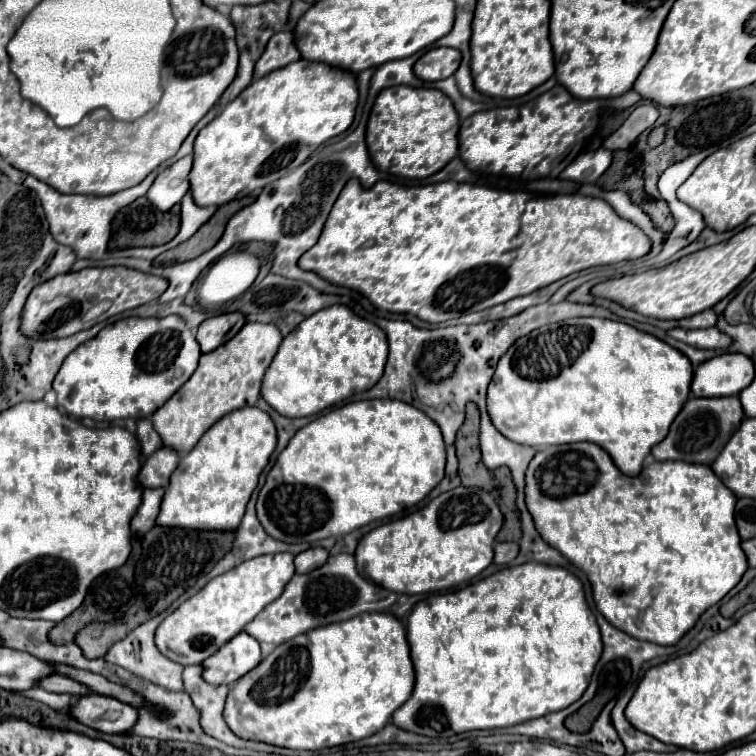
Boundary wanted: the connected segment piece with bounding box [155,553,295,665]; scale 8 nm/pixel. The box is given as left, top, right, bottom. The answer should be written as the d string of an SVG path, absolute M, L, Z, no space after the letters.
M293 553L261 555L209 581L197 595L181 603L157 627L155 643L159 651L163 651L163 655L181 665L203 663L237 633L241 633L243 627L253 621L257 613L261 613L269 603L281 597L285 585L295 575L293 559Z

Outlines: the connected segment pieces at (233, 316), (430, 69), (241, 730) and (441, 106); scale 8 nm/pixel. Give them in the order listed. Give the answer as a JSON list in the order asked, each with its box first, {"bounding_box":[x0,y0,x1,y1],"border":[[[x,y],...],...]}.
[{"bounding_box":[197,313,245,353],"border":[[[223,313],[205,319],[199,325],[197,331],[197,341],[201,345],[203,353],[209,353],[217,349],[219,345],[227,343],[231,337],[237,335],[237,331],[245,325],[245,315],[243,313]]]},{"bounding_box":[415,47,461,81],"border":[[[433,47],[429,51],[425,51],[417,63],[415,63],[415,75],[423,81],[439,81],[439,79],[447,79],[451,77],[457,67],[461,55],[457,49],[451,47]]]},{"bounding_box":[223,613,415,751],"border":[[[367,613],[367,615],[357,615],[355,619],[347,619],[343,623],[331,623],[331,627],[317,627],[315,631],[307,631],[307,633],[297,635],[295,639],[279,645],[273,653],[269,653],[263,659],[263,663],[259,663],[259,667],[255,667],[255,671],[251,671],[251,675],[245,675],[243,679],[239,679],[239,683],[233,685],[233,689],[227,697],[223,717],[225,717],[227,725],[231,727],[231,731],[243,739],[257,739],[257,741],[265,741],[265,743],[289,747],[289,749],[317,751],[323,747],[351,743],[351,741],[369,737],[369,735],[377,733],[379,729],[383,729],[391,721],[393,713],[411,697],[413,685],[415,685],[415,671],[413,671],[413,663],[411,663],[411,655],[409,655],[409,643],[405,637],[405,625],[391,613]]]},{"bounding_box":[367,85,459,179],"border":[[[399,85],[375,99],[367,123],[367,151],[379,171],[409,179],[425,179],[441,171],[457,155],[459,115],[453,101],[439,89],[411,89]]]}]

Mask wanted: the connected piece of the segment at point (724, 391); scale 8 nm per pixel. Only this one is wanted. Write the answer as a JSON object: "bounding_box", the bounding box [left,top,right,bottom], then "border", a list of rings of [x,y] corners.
{"bounding_box":[693,353,755,395],"border":[[[723,353],[695,369],[693,395],[739,395],[755,377],[751,357],[743,353]]]}

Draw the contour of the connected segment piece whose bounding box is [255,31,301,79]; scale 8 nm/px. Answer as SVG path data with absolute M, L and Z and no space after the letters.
M293 31L275 33L267 43L265 53L255 63L255 79L259 79L283 65L289 65L297 59L301 59L301 53L295 45L295 33Z

